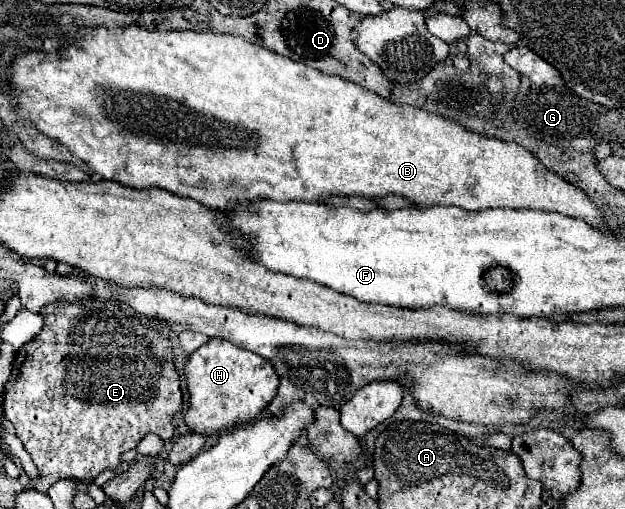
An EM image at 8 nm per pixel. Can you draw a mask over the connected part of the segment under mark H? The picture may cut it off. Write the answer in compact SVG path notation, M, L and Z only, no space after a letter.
M221 337L209 339L209 343L201 345L185 365L187 389L189 389L189 411L185 415L185 423L195 433L213 435L215 431L229 429L237 425L237 421L253 421L259 413L271 403L277 395L279 377L273 365L245 351Z

